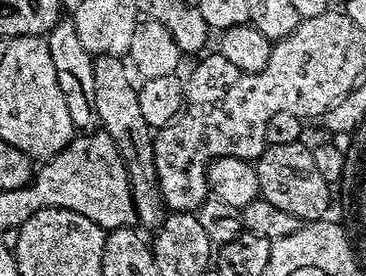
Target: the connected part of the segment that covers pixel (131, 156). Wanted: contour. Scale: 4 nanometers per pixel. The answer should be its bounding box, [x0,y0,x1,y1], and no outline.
[93,55,167,231]

